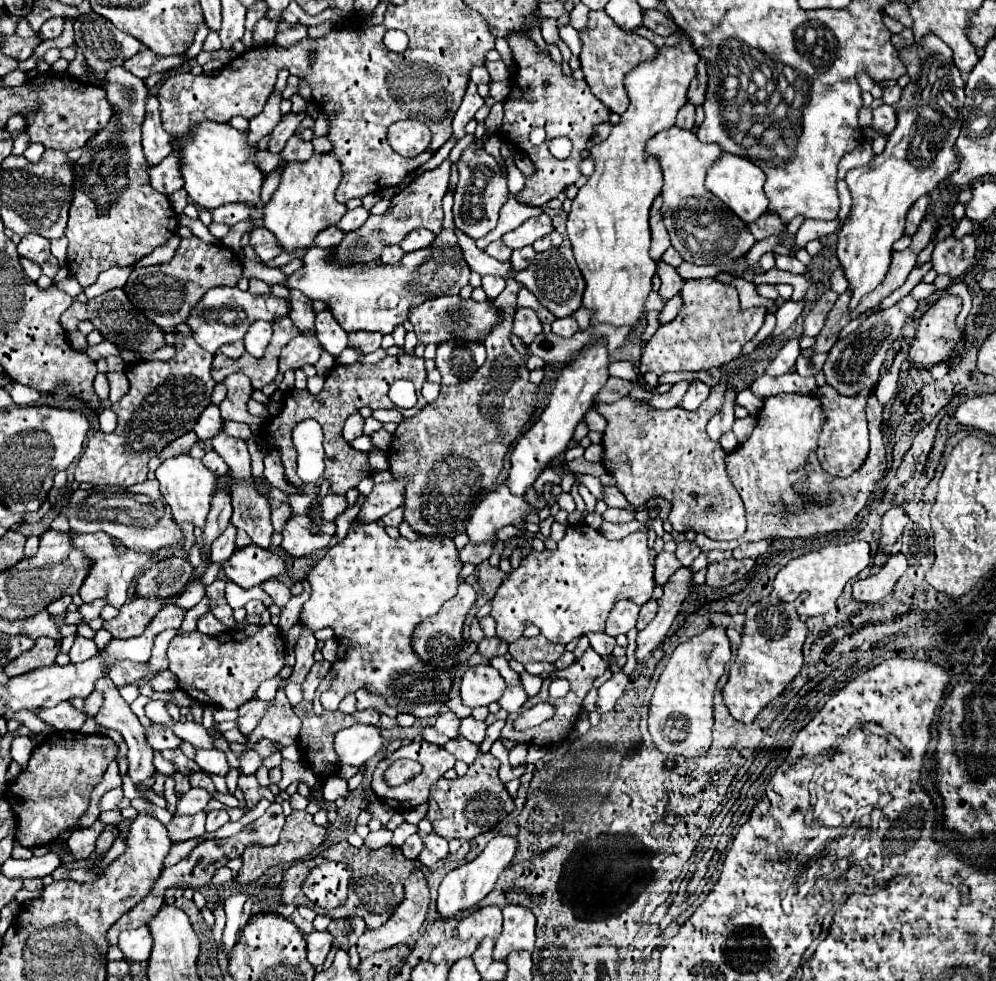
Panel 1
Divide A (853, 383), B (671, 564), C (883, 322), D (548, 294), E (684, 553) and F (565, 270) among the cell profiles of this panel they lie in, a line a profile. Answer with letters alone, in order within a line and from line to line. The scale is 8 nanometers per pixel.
A C
B
D F
E

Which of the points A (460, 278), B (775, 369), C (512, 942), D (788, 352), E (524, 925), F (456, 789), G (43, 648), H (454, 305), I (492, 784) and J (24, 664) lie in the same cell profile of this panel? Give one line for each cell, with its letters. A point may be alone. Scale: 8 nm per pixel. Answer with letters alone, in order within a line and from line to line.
A
B D
C E
F I
G J
H

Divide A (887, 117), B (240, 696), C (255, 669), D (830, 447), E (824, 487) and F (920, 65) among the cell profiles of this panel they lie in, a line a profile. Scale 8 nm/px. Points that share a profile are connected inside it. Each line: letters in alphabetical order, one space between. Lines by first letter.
A
B C
D
E
F

